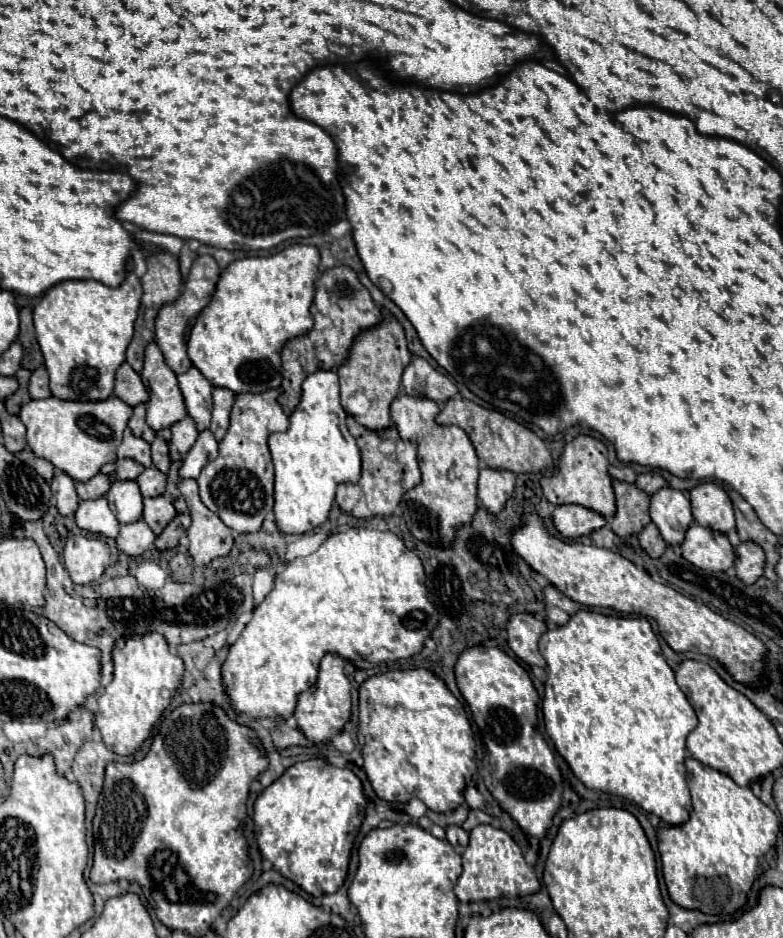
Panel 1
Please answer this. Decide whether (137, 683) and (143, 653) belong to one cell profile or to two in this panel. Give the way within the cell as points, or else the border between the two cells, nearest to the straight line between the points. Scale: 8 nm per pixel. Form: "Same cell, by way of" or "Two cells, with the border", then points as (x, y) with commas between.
Same cell, by way of (131, 666)

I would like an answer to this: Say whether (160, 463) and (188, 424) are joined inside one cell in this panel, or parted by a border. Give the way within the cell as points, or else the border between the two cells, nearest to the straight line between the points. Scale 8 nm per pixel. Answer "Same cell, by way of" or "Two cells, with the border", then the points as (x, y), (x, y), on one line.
Two cells, with the border (171, 429), (172, 438), (169, 442), (169, 456), (171, 462)

